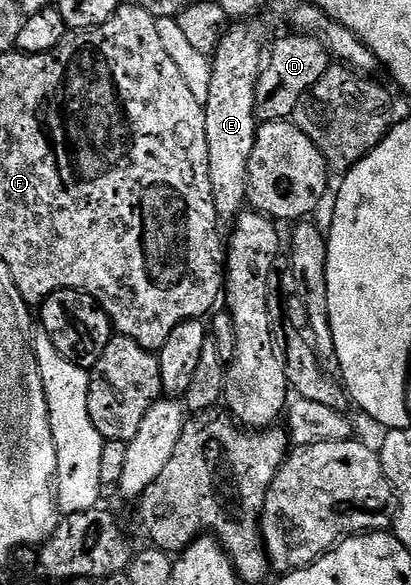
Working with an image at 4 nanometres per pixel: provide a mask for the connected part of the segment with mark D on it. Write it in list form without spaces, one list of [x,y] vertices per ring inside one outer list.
[[[295,35],[280,37],[271,42],[266,53],[266,60],[256,84],[256,119],[257,122],[287,121],[298,107],[302,95],[326,75],[330,67],[328,46],[316,35]]]

